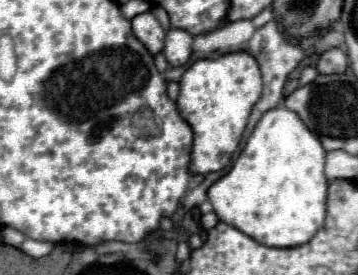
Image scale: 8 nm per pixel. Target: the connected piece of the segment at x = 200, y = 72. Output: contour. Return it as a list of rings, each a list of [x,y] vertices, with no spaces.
[[[247,52],[223,54],[219,58],[203,58],[187,68],[181,76],[181,92],[177,108],[181,118],[193,130],[193,148],[189,170],[193,174],[209,174],[223,170],[235,154],[249,114],[261,96],[261,72],[253,56]]]

